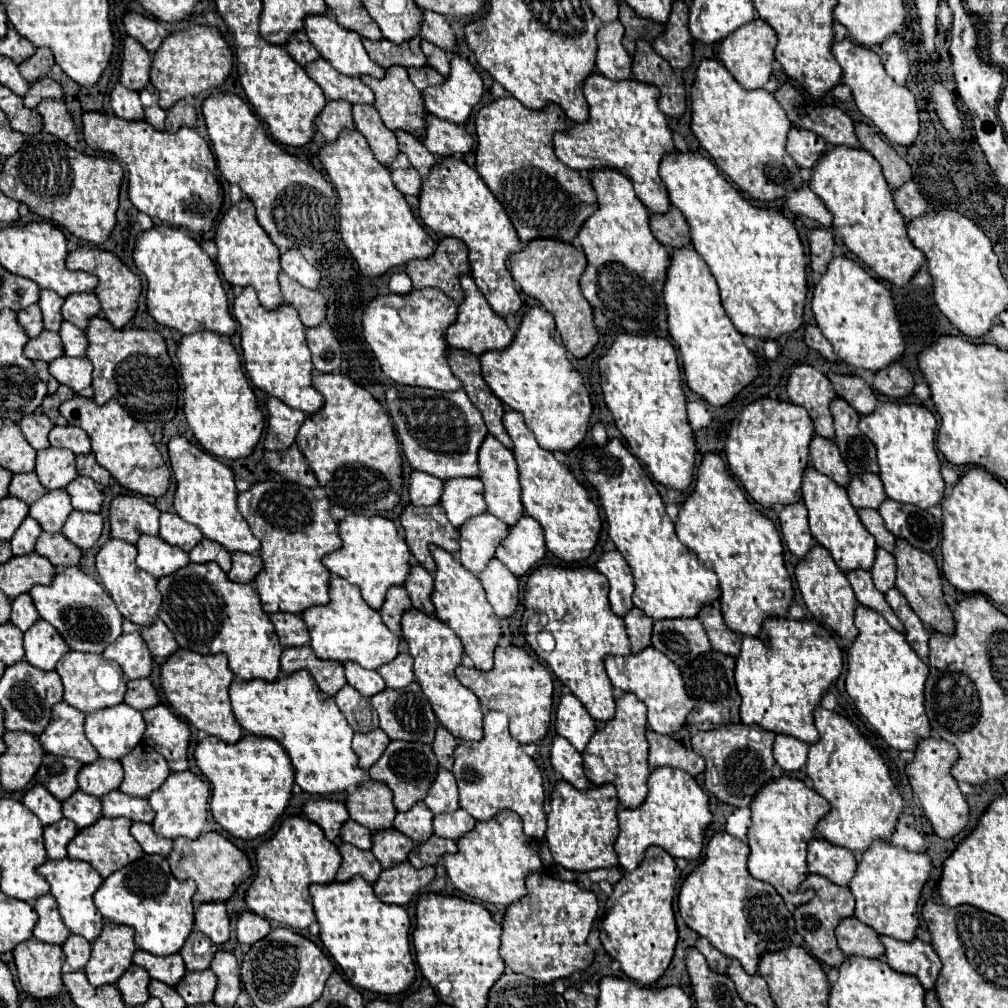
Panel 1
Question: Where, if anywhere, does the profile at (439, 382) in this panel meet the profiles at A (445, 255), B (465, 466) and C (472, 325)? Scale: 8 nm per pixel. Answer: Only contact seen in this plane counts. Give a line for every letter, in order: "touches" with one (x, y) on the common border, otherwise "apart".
A: touches (440, 290)
B: touches (427, 387)
C: touches (449, 325)

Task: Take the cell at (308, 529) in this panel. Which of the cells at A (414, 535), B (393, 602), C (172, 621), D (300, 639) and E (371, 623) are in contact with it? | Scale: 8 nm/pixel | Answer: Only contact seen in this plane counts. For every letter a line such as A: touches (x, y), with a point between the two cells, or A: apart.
A: apart
B: apart
C: touches (259, 599)
D: touches (285, 611)
E: touches (320, 604)

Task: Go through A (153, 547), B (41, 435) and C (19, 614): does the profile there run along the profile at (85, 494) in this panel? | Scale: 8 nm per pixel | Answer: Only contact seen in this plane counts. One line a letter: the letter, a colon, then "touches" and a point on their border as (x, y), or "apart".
A: apart
B: apart
C: apart

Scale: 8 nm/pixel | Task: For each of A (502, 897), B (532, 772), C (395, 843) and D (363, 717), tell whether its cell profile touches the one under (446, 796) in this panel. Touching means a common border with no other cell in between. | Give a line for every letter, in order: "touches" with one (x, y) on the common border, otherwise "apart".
A: apart
B: touches (456, 787)
C: apart
D: apart

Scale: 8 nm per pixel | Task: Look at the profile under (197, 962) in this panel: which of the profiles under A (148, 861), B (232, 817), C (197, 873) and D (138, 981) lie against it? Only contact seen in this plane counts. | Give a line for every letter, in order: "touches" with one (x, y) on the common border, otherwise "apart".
A: touches (185, 940)
B: apart
C: apart
D: apart

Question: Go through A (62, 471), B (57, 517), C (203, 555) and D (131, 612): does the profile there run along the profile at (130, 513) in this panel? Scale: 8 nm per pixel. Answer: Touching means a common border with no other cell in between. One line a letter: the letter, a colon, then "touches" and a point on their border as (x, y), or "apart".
A: apart
B: apart
C: apart
D: touches (124, 540)

